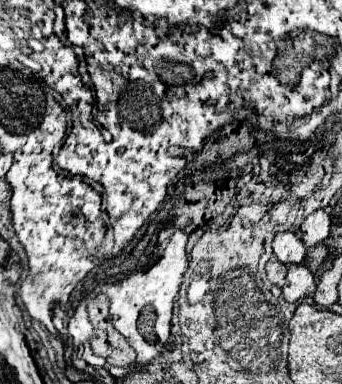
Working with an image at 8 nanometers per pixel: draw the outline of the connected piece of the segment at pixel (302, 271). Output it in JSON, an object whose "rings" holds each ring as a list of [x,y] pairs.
{"rings":[[[291,265],[287,273],[287,285],[283,287],[283,297],[289,303],[297,303],[315,293],[315,277],[305,265]]]}

